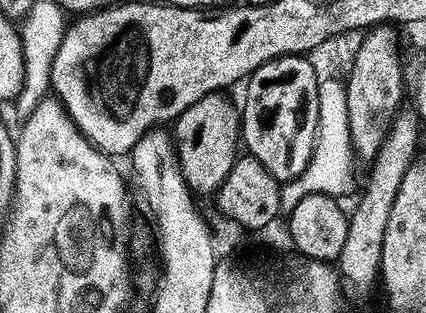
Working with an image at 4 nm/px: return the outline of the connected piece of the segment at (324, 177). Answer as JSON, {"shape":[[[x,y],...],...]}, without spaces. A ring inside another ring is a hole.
{"shape":[[[322,111],[318,117],[316,128],[315,149],[311,153],[310,163],[306,171],[294,180],[285,182],[280,188],[280,214],[287,217],[310,194],[326,194],[337,199],[344,198],[354,183],[354,163],[356,164],[355,151],[352,148],[349,135],[349,119],[346,112],[339,114],[339,121],[328,121],[328,113]]]}

